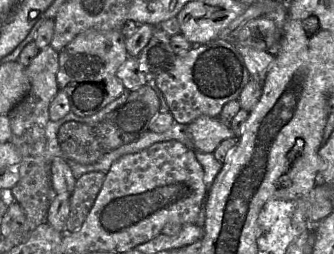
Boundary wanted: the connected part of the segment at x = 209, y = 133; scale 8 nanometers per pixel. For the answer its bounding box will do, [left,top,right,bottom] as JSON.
[187,116,235,153]

